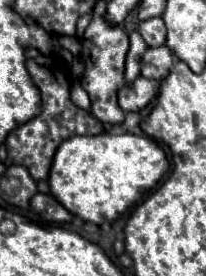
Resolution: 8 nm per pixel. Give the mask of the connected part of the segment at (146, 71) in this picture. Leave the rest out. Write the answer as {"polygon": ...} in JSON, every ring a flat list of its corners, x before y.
{"polygon":[[167,45,149,47,141,59,141,75,147,79,163,79,173,67,173,53]]}

